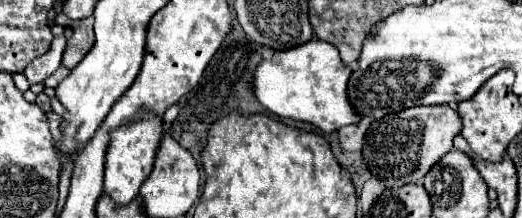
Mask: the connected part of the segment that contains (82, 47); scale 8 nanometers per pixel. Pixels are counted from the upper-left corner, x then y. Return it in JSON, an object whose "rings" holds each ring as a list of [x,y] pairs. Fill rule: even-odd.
{"rings":[[[92,16],[72,22],[72,36],[66,44],[66,50],[64,50],[64,56],[62,56],[62,66],[74,68],[80,62],[80,58],[88,54],[88,50],[94,44],[92,24],[94,24]]]}

